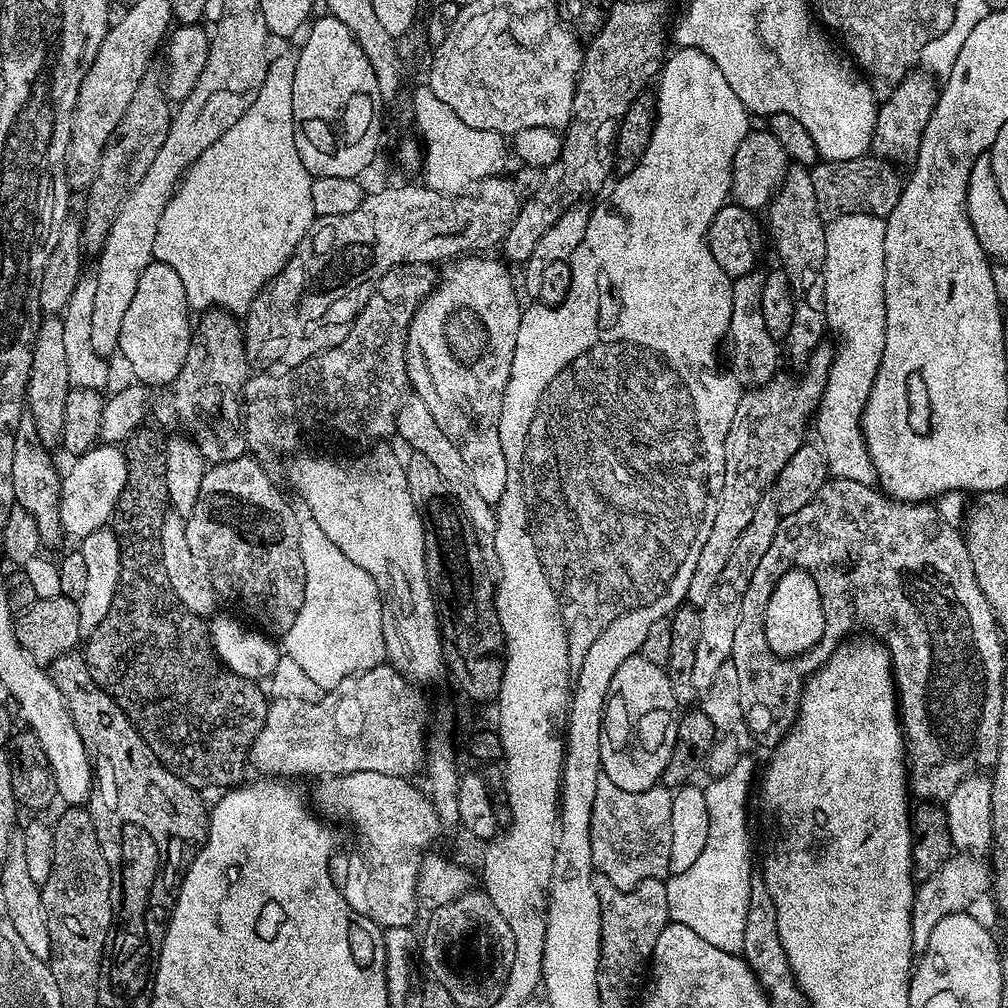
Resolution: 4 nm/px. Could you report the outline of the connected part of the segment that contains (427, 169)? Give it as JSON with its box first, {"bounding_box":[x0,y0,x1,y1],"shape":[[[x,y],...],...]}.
{"bounding_box":[412,86,506,196],"shape":[[[420,86],[420,89],[412,96],[412,116],[416,119],[416,128],[420,131],[418,135],[419,143],[422,145],[422,173],[424,172],[423,183],[436,192],[444,196],[459,196],[471,186],[479,185],[480,181],[487,180],[488,177],[503,173],[504,168],[504,148],[506,152],[505,137],[499,136],[490,130],[474,130],[458,118],[446,106],[446,102],[441,102],[429,90],[427,86]]]}

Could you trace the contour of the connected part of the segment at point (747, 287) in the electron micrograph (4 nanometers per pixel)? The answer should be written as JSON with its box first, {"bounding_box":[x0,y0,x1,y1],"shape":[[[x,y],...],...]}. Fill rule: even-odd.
{"bounding_box":[726,270,778,386],"shape":[[[757,270],[745,276],[735,277],[732,281],[732,309],[730,310],[730,326],[726,337],[727,347],[732,347],[731,375],[744,386],[759,386],[777,375],[776,348],[778,341],[766,330],[766,322],[762,319],[762,286],[765,273]]]}

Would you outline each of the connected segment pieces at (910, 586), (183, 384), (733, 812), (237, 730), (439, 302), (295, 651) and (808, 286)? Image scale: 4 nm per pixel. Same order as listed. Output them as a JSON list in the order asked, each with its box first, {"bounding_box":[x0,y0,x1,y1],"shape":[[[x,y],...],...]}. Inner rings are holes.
[{"bounding_box":[730,478,1006,801],"shape":[[[835,478],[825,480],[822,490],[818,490],[818,494],[814,494],[814,498],[810,498],[810,502],[806,502],[806,506],[802,506],[802,510],[787,513],[781,519],[778,530],[774,534],[774,542],[770,542],[770,550],[766,550],[762,562],[758,562],[758,570],[754,570],[754,578],[750,578],[750,586],[746,586],[746,594],[742,597],[742,611],[738,614],[738,627],[734,629],[734,646],[730,663],[734,666],[734,670],[738,670],[738,694],[744,715],[743,727],[745,729],[748,727],[749,734],[758,743],[765,744],[768,750],[775,749],[776,745],[784,739],[784,735],[792,729],[792,725],[796,723],[796,713],[800,710],[800,696],[804,692],[804,681],[800,676],[796,676],[796,672],[804,672],[804,668],[780,668],[780,664],[776,664],[776,660],[772,660],[772,656],[768,656],[768,648],[764,648],[765,636],[760,636],[764,624],[763,615],[767,613],[764,596],[768,596],[768,588],[773,588],[772,576],[776,576],[776,572],[780,572],[780,568],[788,568],[788,564],[804,564],[804,568],[812,568],[812,572],[816,572],[816,584],[820,584],[820,592],[824,592],[824,612],[828,612],[828,636],[832,636],[832,640],[840,644],[845,638],[859,633],[856,632],[859,628],[869,628],[873,632],[869,633],[887,648],[889,656],[892,657],[892,678],[896,682],[898,711],[906,745],[908,782],[911,795],[915,799],[917,796],[920,800],[947,801],[948,796],[954,794],[954,790],[965,778],[971,777],[977,770],[988,770],[995,765],[1000,749],[1002,698],[1006,694],[1006,688],[1004,688],[1004,644],[1006,644],[1006,640],[1000,635],[1000,626],[996,623],[996,616],[992,613],[990,602],[986,602],[986,598],[978,586],[978,578],[974,578],[974,566],[970,562],[970,554],[964,545],[961,529],[955,524],[947,524],[931,503],[905,504],[889,498],[883,491],[877,490],[871,484]],[[867,596],[873,596],[872,608],[868,608],[867,602],[864,601]]]},{"bounding_box":[170,310,250,464],"shape":[[[208,310],[201,316],[204,317],[201,320],[197,319],[194,324],[186,362],[178,374],[176,383],[170,388],[172,408],[176,411],[177,418],[192,431],[191,439],[205,461],[221,464],[224,460],[233,460],[246,452],[246,437],[242,431],[242,405],[244,384],[250,375],[250,361],[244,352],[242,324],[235,315],[223,310]]]},{"bounding_box":[666,754,756,953],"shape":[[[744,754],[737,755],[734,766],[726,774],[709,779],[704,788],[706,794],[706,818],[710,818],[710,830],[706,830],[706,846],[694,861],[690,870],[682,870],[677,876],[669,875],[666,880],[666,906],[671,923],[687,926],[698,938],[718,946],[723,952],[742,953],[742,933],[746,930],[746,910],[750,906],[750,890],[754,873],[752,858],[748,854],[748,795],[753,795],[752,771],[756,764]]]},{"bounding_box":[83,488,269,790],"shape":[[[124,488],[114,513],[114,531],[120,540],[122,554],[120,584],[116,587],[106,618],[102,618],[100,625],[87,637],[88,645],[87,640],[83,645],[84,661],[97,686],[106,690],[114,702],[118,702],[138,734],[142,734],[146,746],[154,750],[158,762],[162,762],[170,774],[178,774],[182,782],[197,790],[231,789],[245,779],[244,767],[249,767],[252,747],[258,734],[262,734],[269,697],[264,697],[257,681],[222,670],[212,651],[210,632],[205,621],[186,610],[178,594],[174,594],[170,578],[166,578],[160,528],[152,516],[156,510],[144,508],[144,512],[138,514],[138,508],[134,508],[130,514],[128,500],[130,494]]]},{"bounding_box":[406,254,522,505],"shape":[[[465,254],[451,262],[445,263],[442,275],[438,283],[432,289],[431,294],[420,303],[420,309],[414,314],[414,318],[408,327],[408,341],[406,342],[406,366],[408,367],[408,382],[411,391],[422,398],[430,414],[434,416],[434,422],[438,422],[438,430],[458,446],[458,454],[466,461],[470,470],[470,478],[478,489],[478,494],[487,504],[497,505],[500,503],[502,494],[506,494],[506,454],[502,454],[502,438],[498,434],[498,422],[502,414],[502,398],[506,394],[506,382],[510,378],[510,366],[514,362],[514,350],[518,342],[518,326],[522,315],[522,303],[516,297],[516,288],[512,285],[512,276],[503,268],[505,265],[499,259],[491,260],[488,254]]]},{"bounding_box":[282,519,385,689],"shape":[[[301,519],[298,546],[302,546],[302,566],[306,566],[306,594],[294,626],[282,637],[282,648],[300,675],[317,689],[336,688],[342,678],[385,663],[380,591],[362,566],[354,566],[322,534],[318,522]]]},{"bounding_box":[766,164,826,361],"shape":[[[792,164],[780,189],[772,197],[772,203],[766,209],[768,224],[772,227],[770,240],[776,243],[776,256],[780,259],[779,267],[786,274],[794,297],[794,322],[790,322],[790,334],[783,340],[783,347],[788,347],[788,356],[792,360],[807,361],[808,357],[825,339],[826,321],[823,307],[812,305],[812,287],[821,283],[826,262],[826,221],[816,208],[812,173],[805,165]]]}]

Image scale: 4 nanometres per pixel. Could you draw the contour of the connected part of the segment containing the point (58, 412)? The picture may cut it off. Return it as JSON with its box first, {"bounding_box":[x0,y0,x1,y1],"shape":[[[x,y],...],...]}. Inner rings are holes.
{"bounding_box":[26,314,70,446],"shape":[[[48,314],[41,319],[32,351],[32,365],[28,379],[26,412],[34,418],[34,426],[38,426],[38,438],[42,438],[42,442],[49,446],[60,444],[66,394],[70,387],[70,374],[66,370],[66,345],[62,335],[63,325],[63,319],[56,314]]]}

